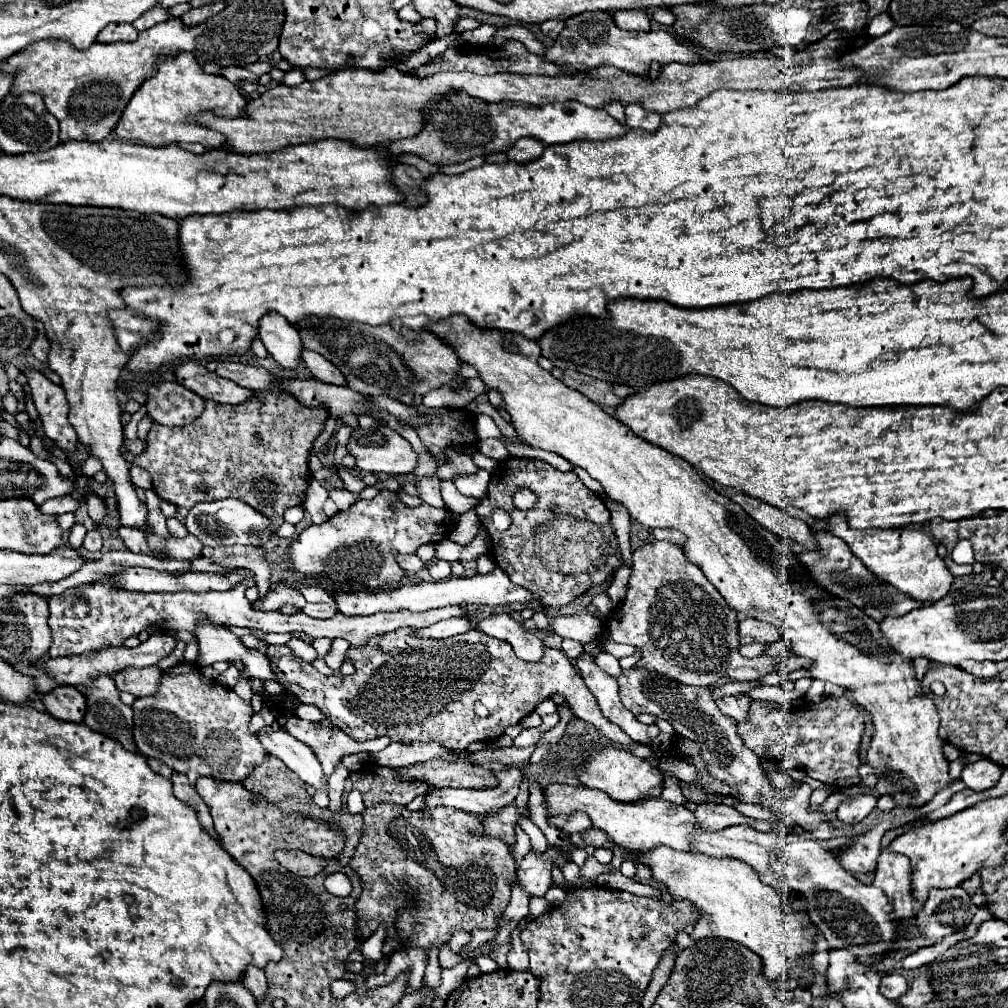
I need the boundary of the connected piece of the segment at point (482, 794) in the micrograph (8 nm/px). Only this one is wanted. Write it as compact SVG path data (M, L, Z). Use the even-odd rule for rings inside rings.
M508 769L500 775L500 787L492 791L472 791L472 789L436 789L430 787L426 795L426 807L434 805L452 805L480 817L496 815L502 807L512 805L522 783L522 769Z

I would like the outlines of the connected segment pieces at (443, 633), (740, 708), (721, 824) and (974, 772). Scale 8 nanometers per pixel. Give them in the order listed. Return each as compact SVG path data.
M448 619L448 621L440 621L440 623L426 627L426 629L418 629L416 633L422 639L444 639L444 637L454 637L454 635L466 633L470 629L472 627L470 627L468 619Z
M732 695L732 697L722 697L716 699L716 705L720 707L720 711L724 711L724 715L734 717L736 721L742 721L748 717L748 707L750 707L750 697L748 695Z
M706 803L706 805L698 805L696 809L696 819L700 823L702 829L708 831L718 831L730 825L740 825L740 823L748 823L754 825L760 831L770 831L774 823L770 821L758 821L758 819L750 819L742 813L738 813L734 807L728 805L720 805L720 803Z
M980 759L976 763L970 763L962 769L960 779L966 783L972 791L986 791L998 783L1002 775L1002 767L996 767L996 763L988 759Z

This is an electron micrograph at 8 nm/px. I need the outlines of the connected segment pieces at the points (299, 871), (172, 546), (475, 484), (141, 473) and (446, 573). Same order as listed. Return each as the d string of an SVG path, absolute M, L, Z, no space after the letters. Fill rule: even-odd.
M278 850L274 856L282 867L286 867L290 873L296 873L300 877L312 877L328 865L328 861L320 857L310 857L308 853L302 851Z
M148 533L150 545L156 549L156 553L166 553L172 559L194 559L202 553L202 543L194 535L188 535L184 539L170 537L170 539L156 539L156 535Z
M479 469L476 475L462 475L462 477L454 479L454 485L464 495L484 499L486 497L486 491L488 491L490 477L491 474L488 471Z
M132 465L130 467L130 477L132 477L132 483L136 483L134 487L138 487L138 489L152 489L152 481L150 481L150 475L148 475L148 471L144 471L142 467L138 467L138 465Z
M436 561L428 567L430 575L434 581L440 581L440 579L448 579L452 575L452 569L450 569L450 563L448 561Z

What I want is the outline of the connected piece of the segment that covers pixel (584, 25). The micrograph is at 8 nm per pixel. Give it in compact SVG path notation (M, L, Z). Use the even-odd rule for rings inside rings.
M592 11L570 17L564 23L564 29L560 31L554 45L546 49L542 59L548 59L550 63L556 63L568 71L592 71L600 65L612 65L632 75L648 75L650 65L654 63L668 65L672 61L676 63L700 61L698 53L694 53L694 49L688 47L682 39L666 31L648 31L648 33L622 31L620 27L616 27L612 15L606 11Z

